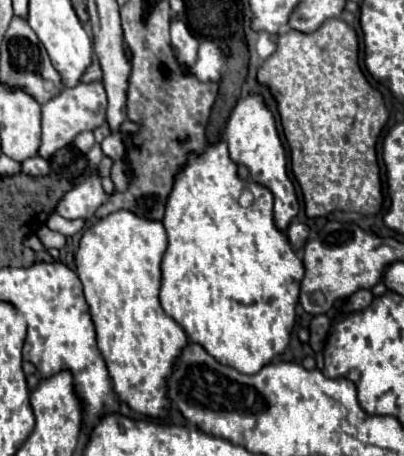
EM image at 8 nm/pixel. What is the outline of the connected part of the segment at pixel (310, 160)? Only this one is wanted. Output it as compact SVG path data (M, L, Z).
M340 18L326 20L316 32L304 34L290 30L278 36L276 50L262 62L256 82L264 84L278 104L284 136L290 146L292 172L302 188L306 216L318 218L332 210L358 212L364 216L376 214L382 208L380 168L376 162L376 140L388 120L382 94L368 84L358 66L358 36Z

